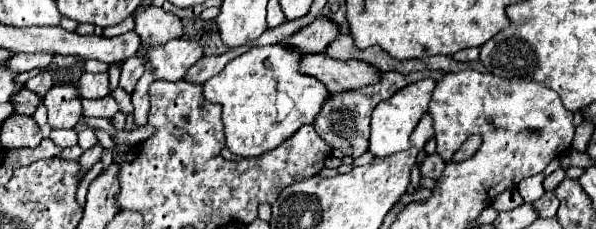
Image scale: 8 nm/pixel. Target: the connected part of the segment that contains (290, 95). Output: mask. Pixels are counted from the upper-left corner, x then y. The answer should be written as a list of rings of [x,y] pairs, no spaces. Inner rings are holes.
[[[279,43],[253,47],[241,57],[229,61],[223,71],[203,85],[203,97],[223,107],[227,149],[241,157],[259,157],[285,139],[299,127],[311,125],[321,103],[329,97],[325,85],[297,71],[301,55],[285,51]]]

